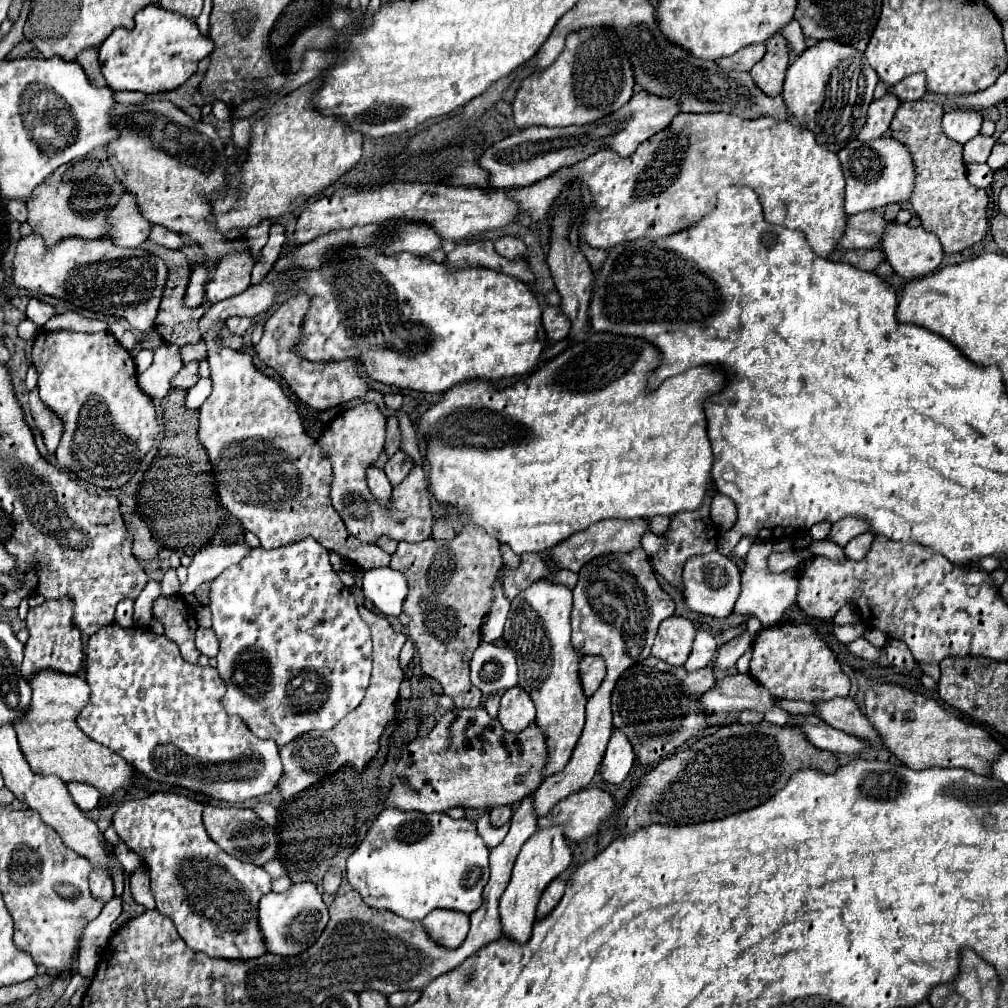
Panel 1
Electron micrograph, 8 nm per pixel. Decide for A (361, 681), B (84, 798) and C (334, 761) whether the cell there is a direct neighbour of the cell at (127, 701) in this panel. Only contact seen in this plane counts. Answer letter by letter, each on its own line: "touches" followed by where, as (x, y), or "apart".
A: touches (238, 715)
B: apart
C: touches (281, 765)

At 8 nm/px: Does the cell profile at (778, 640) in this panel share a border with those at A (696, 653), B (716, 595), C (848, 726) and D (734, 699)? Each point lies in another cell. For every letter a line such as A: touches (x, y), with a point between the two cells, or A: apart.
A: apart
B: apart
C: touches (830, 699)
D: touches (761, 684)

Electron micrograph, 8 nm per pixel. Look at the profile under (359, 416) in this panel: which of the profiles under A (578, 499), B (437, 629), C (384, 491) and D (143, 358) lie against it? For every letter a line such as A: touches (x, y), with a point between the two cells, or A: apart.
A: touches (429, 490)
B: touches (413, 542)
C: touches (371, 490)
D: apart

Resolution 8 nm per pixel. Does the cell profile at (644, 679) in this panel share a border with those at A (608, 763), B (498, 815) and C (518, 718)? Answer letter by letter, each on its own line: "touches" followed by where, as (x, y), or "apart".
A: touches (628, 742)
B: apart
C: apart

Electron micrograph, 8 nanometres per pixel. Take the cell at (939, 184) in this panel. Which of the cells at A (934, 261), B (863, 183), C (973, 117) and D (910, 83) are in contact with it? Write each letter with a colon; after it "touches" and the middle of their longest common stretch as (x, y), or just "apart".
A: touches (935, 235)
B: touches (913, 163)
C: touches (944, 133)
D: touches (910, 100)

